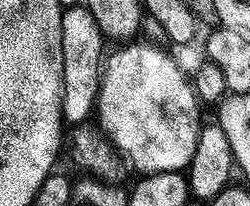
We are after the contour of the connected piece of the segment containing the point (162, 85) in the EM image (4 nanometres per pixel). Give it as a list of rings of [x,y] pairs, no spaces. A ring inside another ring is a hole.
[[[138,44],[123,45],[110,59],[109,57],[105,59],[96,105],[97,125],[109,138],[115,151],[121,157],[123,154],[136,169],[142,170],[138,172],[143,175],[172,172],[173,170],[185,171],[196,152],[200,129],[199,103],[194,101],[195,103],[190,102],[187,106],[181,106],[185,98],[195,97],[191,79],[187,75],[186,78],[182,75],[181,68],[160,47],[134,45]]]

